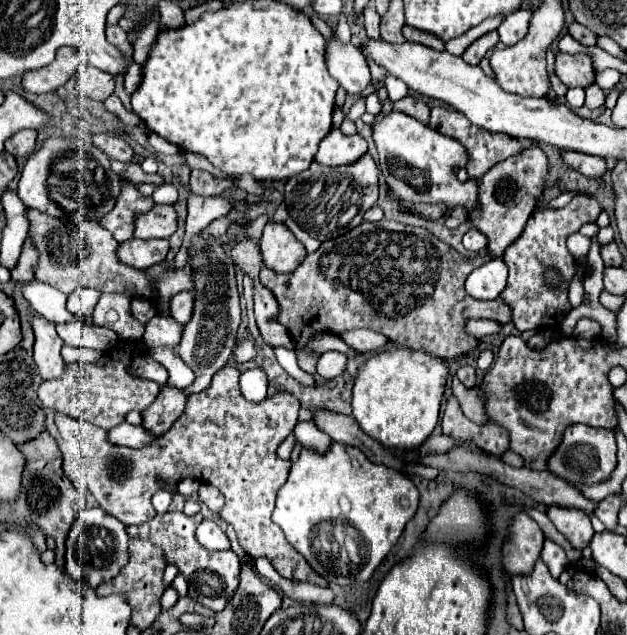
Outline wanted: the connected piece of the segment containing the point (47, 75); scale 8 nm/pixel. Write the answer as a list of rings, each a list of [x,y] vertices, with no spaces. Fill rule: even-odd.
[[[60,48],[56,54],[56,60],[44,68],[36,68],[34,72],[24,72],[22,76],[22,86],[28,92],[34,94],[44,94],[44,92],[54,92],[66,80],[76,72],[80,64],[80,54],[76,48]]]

